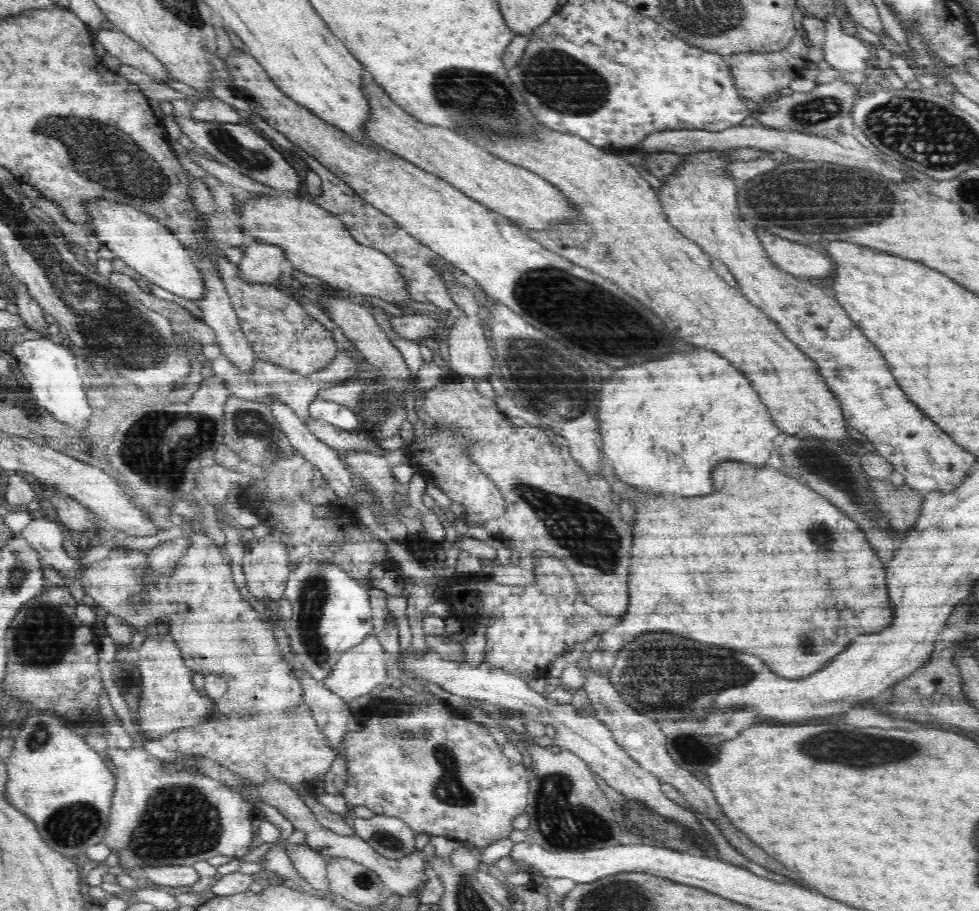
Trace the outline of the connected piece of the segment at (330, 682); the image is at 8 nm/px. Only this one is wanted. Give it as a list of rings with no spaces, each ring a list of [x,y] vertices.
[[[372,632],[360,644],[341,654],[340,660],[334,665],[332,672],[323,680],[324,687],[328,687],[330,691],[349,703],[354,698],[369,693],[376,686],[388,683],[389,680],[386,675],[387,659],[388,654],[380,644],[380,640]]]

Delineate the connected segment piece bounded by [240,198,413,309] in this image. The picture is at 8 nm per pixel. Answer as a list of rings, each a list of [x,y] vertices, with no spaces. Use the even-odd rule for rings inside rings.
[[[260,198],[254,200],[254,204],[240,204],[240,220],[244,224],[244,230],[260,243],[272,244],[282,248],[287,260],[290,260],[295,269],[307,275],[322,279],[325,283],[338,289],[357,292],[358,294],[377,296],[380,300],[394,304],[397,307],[407,307],[406,304],[413,300],[410,293],[406,291],[406,283],[402,282],[402,275],[398,272],[398,266],[388,255],[364,246],[346,230],[344,223],[330,214],[321,205],[308,204],[302,198]]]

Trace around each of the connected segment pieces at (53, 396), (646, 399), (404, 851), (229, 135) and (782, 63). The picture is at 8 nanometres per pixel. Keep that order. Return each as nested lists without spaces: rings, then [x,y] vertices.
[[[49,338],[26,340],[12,350],[15,363],[26,379],[28,390],[40,407],[50,411],[57,421],[68,424],[76,430],[87,427],[91,408],[84,388],[84,361],[75,352]]]
[[[698,350],[694,354],[670,354],[666,360],[654,360],[642,366],[628,366],[616,370],[614,376],[602,386],[602,394],[598,402],[598,423],[599,434],[602,436],[602,452],[614,467],[618,480],[636,488],[638,492],[670,492],[672,496],[706,496],[704,490],[712,490],[710,472],[714,470],[714,464],[720,464],[722,460],[742,460],[748,464],[756,464],[756,467],[760,466],[760,468],[767,466],[770,454],[776,448],[772,440],[778,436],[778,430],[774,428],[776,424],[772,424],[770,416],[766,414],[766,406],[760,402],[758,394],[748,384],[750,382],[744,378],[742,372],[738,372],[726,358],[710,350]]]
[[[375,815],[368,820],[356,818],[353,828],[360,839],[387,859],[404,859],[417,850],[416,834],[408,824],[394,816]]]
[[[180,116],[175,120],[178,121],[176,124],[180,125],[180,131],[216,162],[229,166],[249,179],[254,179],[267,187],[276,188],[278,191],[300,188],[296,170],[284,160],[284,155],[278,154],[262,136],[256,134],[255,130],[250,130],[249,124],[203,122],[192,116],[188,118]]]
[[[800,35],[794,36],[788,46],[783,49],[770,52],[743,52],[724,57],[724,61],[730,67],[734,85],[738,93],[759,104],[773,95],[778,95],[781,88],[786,88],[789,84],[802,75],[803,69],[809,62],[809,49]]]

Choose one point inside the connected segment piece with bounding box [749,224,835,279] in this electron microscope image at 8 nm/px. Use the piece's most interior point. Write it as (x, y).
(801, 261)

